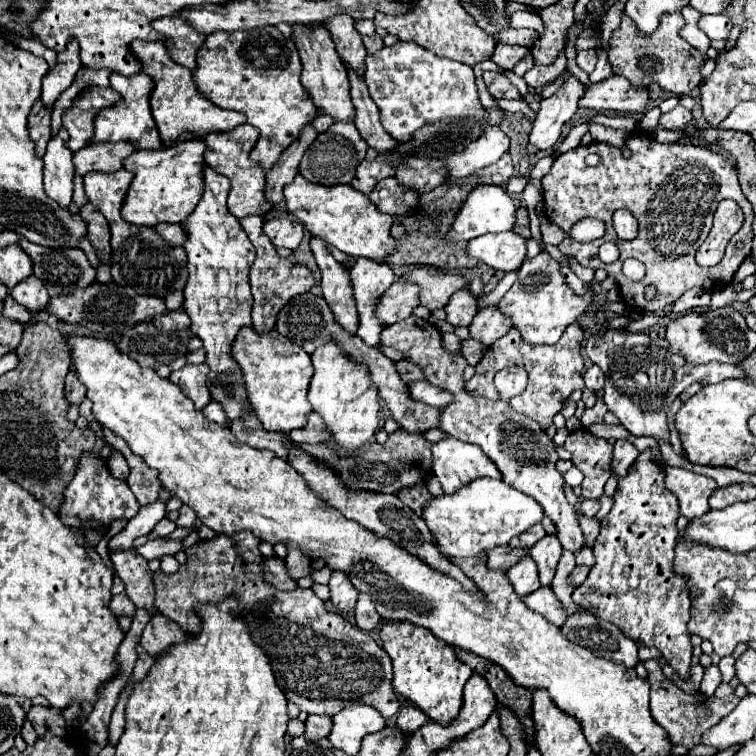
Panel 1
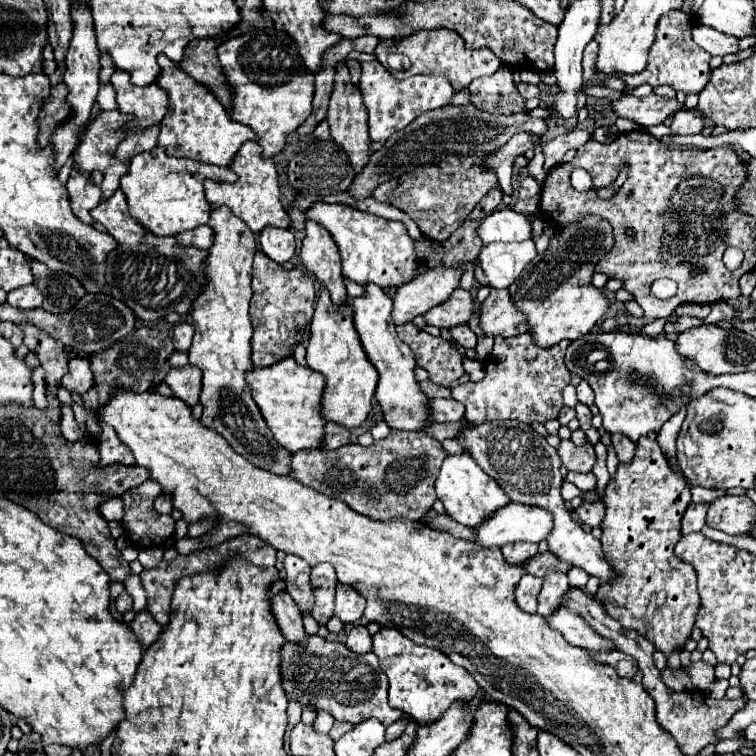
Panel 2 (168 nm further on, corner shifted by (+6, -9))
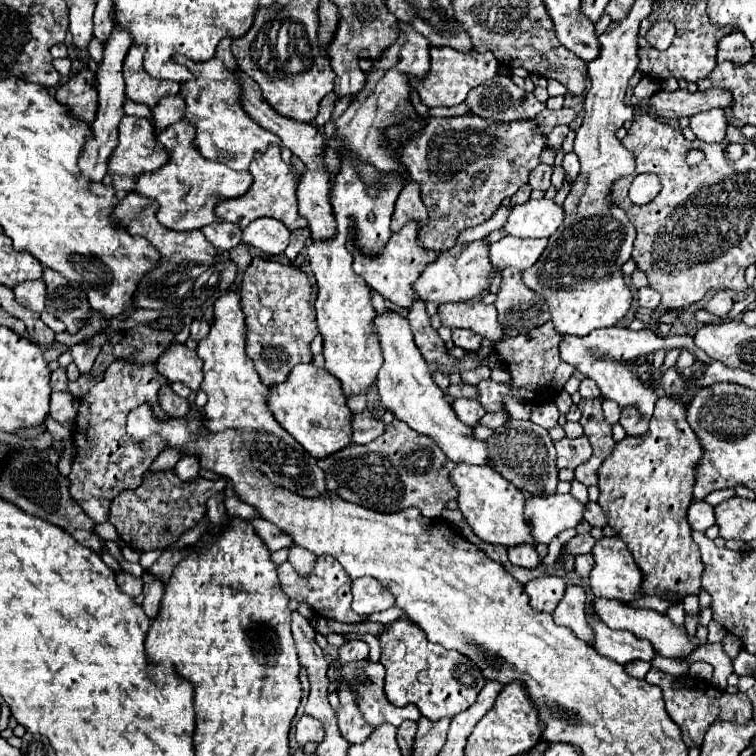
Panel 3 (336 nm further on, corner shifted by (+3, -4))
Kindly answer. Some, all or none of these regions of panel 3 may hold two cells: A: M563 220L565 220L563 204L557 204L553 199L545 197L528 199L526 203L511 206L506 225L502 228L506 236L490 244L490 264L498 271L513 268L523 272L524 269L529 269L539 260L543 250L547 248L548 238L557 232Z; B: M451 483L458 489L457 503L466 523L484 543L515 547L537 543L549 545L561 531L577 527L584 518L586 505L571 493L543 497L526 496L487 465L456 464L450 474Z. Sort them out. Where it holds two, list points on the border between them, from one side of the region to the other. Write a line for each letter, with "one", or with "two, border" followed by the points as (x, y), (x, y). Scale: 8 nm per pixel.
A: two, border (506, 236), (527, 237), (547, 238)
B: two, border (527, 497), (523, 507), (524, 519), (532, 536), (538, 542)

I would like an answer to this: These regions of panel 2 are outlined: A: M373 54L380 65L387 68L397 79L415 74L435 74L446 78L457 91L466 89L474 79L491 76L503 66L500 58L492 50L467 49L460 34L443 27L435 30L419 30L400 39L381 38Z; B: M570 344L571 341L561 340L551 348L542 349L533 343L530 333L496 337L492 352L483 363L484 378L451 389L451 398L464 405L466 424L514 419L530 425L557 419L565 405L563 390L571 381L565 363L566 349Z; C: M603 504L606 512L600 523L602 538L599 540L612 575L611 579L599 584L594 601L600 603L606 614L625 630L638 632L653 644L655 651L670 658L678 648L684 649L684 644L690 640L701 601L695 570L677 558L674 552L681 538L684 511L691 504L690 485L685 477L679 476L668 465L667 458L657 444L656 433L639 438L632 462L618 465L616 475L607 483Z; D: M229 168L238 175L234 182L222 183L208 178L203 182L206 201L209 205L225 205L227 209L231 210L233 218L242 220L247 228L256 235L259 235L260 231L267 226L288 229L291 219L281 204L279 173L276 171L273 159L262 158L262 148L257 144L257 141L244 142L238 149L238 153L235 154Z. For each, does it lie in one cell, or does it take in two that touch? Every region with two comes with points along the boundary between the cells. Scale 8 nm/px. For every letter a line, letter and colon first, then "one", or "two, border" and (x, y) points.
A: one
B: one
C: one
D: one

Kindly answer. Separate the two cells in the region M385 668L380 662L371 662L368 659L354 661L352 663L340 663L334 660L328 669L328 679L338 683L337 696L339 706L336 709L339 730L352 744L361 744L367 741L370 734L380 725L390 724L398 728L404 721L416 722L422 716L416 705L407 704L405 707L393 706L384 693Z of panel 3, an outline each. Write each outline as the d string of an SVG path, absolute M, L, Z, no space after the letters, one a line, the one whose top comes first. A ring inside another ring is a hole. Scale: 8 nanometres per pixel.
M362 659L361 661L354 661L352 663L340 663L338 660L334 660L332 665L328 669L328 679L335 681L336 683L343 682L354 693L357 693L358 709L361 710L362 717L367 720L367 723L377 728L380 725L390 724L398 728L404 723L404 721L411 720L416 722L422 716L416 705L407 704L405 707L393 706L393 703L387 699L384 693L384 677L385 668L380 662L371 662L368 659Z
M343 682L338 685L336 692L339 697L339 706L336 712L339 730L349 743L361 744L369 739L376 728L362 717L361 710L358 709L357 693L350 690L349 686Z

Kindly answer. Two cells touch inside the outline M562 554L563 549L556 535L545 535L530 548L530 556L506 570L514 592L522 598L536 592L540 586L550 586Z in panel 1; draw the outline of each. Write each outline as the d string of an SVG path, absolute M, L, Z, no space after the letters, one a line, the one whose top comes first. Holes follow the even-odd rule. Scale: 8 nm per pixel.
M555 534L545 535L534 547L530 548L530 556L537 565L541 586L547 587L552 584L562 554L563 549Z
M531 556L524 557L519 564L506 570L506 575L514 586L514 592L521 598L536 592L541 586L537 565Z

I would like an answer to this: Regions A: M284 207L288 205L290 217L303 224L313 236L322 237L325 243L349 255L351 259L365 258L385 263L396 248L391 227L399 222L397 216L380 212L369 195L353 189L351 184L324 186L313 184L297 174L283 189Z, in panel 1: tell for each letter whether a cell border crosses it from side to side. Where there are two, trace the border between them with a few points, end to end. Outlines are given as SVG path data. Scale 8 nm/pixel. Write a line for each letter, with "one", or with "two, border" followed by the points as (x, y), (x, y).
A: one

